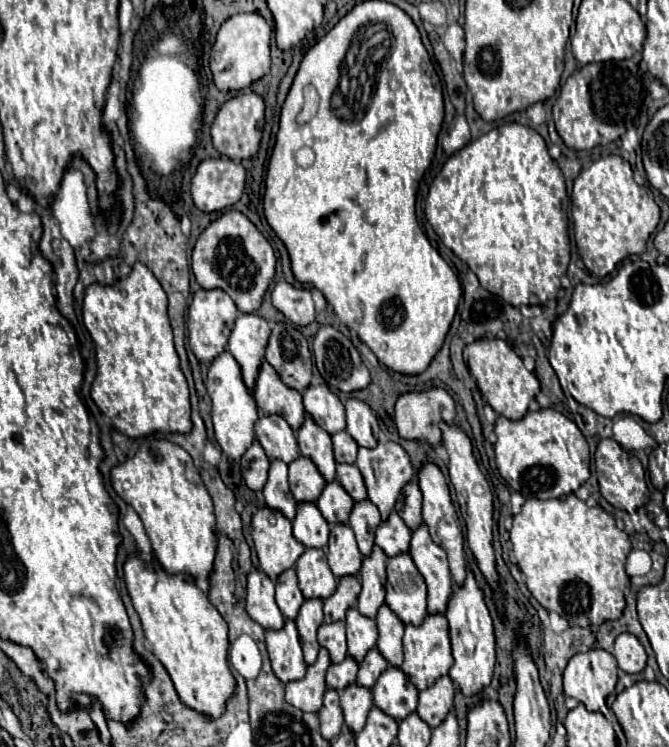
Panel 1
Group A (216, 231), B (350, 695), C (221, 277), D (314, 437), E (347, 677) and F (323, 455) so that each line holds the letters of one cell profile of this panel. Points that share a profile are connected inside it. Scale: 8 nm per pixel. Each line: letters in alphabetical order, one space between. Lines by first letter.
A C
B
D F
E

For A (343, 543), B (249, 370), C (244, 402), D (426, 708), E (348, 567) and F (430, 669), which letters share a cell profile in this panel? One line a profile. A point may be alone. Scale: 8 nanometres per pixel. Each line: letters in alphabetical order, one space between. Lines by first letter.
A E
B
C
D
F

